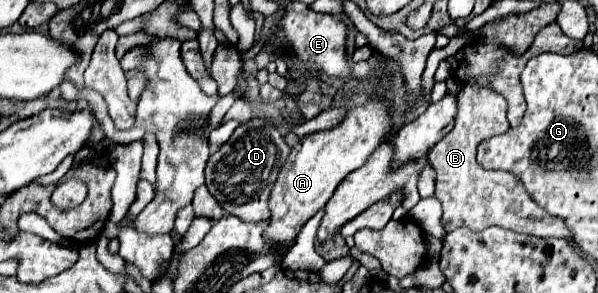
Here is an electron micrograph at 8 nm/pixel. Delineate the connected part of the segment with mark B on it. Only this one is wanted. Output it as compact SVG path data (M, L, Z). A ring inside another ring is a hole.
M464 82L458 92L458 116L456 124L442 142L438 142L430 154L430 166L436 172L434 196L442 202L442 226L446 232L466 226L470 230L484 230L488 226L502 226L514 232L538 236L538 238L570 238L564 222L558 216L550 216L542 210L524 190L522 182L506 172L484 170L476 162L476 146L496 134L504 134L510 126L506 120L504 96L494 90L480 88L474 82Z

